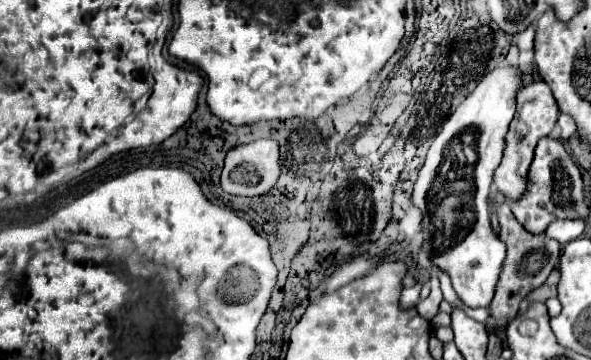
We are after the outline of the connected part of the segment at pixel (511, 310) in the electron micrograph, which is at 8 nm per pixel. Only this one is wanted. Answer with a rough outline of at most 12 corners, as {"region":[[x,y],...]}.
{"region":[[497,209],[507,257],[489,305],[501,333],[555,269],[561,245]]}

